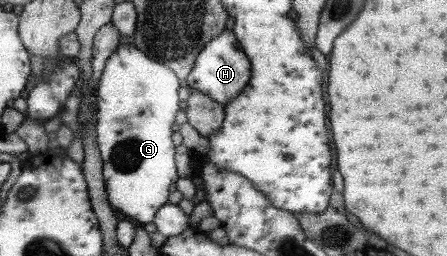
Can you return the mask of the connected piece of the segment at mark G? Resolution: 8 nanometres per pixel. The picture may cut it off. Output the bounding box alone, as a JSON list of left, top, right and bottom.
[96,42,180,225]

